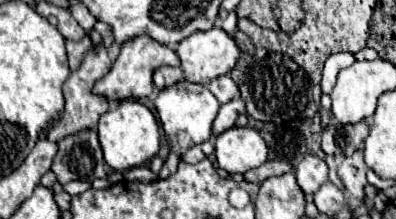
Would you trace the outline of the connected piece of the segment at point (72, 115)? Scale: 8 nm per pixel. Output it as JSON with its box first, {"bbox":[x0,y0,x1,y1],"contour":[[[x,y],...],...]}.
{"bbox":[48,45,112,141],"contour":[[[92,45],[90,51],[84,55],[82,63],[78,69],[74,69],[68,77],[68,81],[64,83],[64,99],[66,99],[66,107],[64,107],[64,113],[62,117],[52,125],[52,129],[48,131],[48,139],[50,141],[62,141],[64,137],[72,135],[72,133],[78,133],[82,129],[90,129],[90,127],[96,127],[96,121],[100,119],[100,115],[104,115],[112,105],[106,97],[102,95],[94,95],[92,93],[92,87],[94,83],[104,77],[112,67],[112,59],[108,57],[108,51],[106,47],[102,45]]]}

